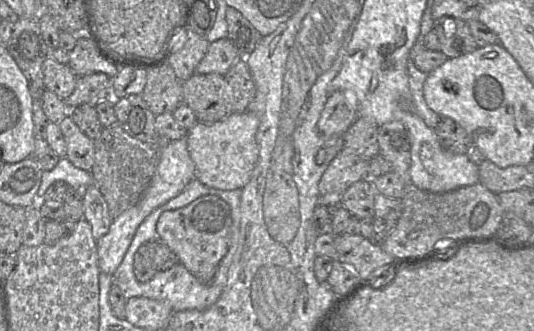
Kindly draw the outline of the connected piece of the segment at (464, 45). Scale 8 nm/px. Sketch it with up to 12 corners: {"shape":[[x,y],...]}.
{"shape":[[443,16],[432,30],[456,58],[478,48],[467,21]]}

